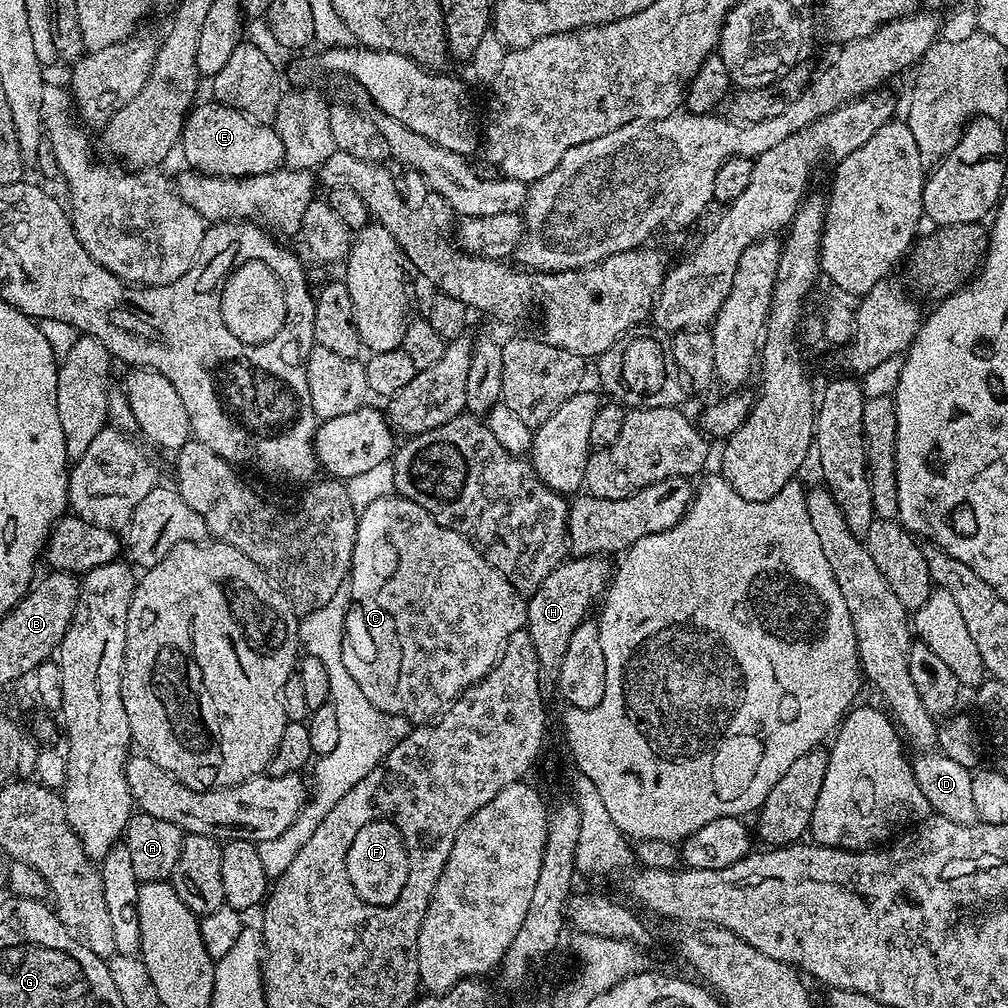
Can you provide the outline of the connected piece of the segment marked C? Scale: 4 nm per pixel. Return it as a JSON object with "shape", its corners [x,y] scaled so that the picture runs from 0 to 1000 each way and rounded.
{"shape":[[[390,490],[383,494],[375,494],[367,498],[356,509],[353,517],[353,537],[349,547],[349,562],[343,576],[343,586],[347,592],[345,608],[341,614],[341,632],[339,633],[339,657],[343,657],[343,665],[347,665],[347,673],[355,677],[355,685],[367,692],[375,704],[386,706],[392,710],[401,710],[410,719],[416,720],[422,716],[428,716],[444,701],[448,695],[485,667],[494,657],[496,648],[500,645],[500,638],[506,633],[506,629],[521,626],[524,617],[524,601],[521,592],[502,572],[490,562],[486,562],[476,552],[476,545],[469,540],[463,532],[455,532],[450,526],[442,522],[435,522],[419,502],[404,496],[401,492]]]}

